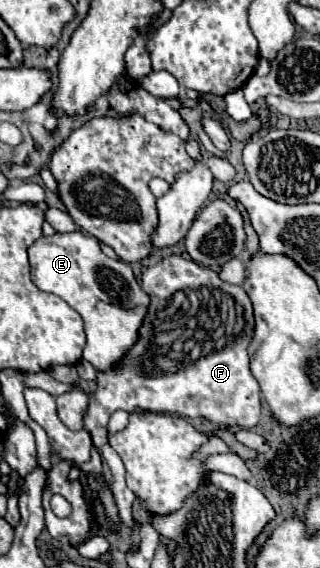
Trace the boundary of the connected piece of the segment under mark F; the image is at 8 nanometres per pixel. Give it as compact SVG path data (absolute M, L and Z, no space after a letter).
M171 255L149 267L141 279L143 291L151 297L147 315L141 323L139 337L131 345L129 353L121 357L119 365L107 371L97 373L97 389L89 399L89 407L85 411L85 429L89 431L93 445L101 451L101 457L107 461L113 473L113 495L119 507L121 521L127 527L135 525L131 515L131 505L135 501L135 493L125 485L125 467L121 457L113 451L107 441L107 421L113 411L123 409L131 411L155 411L155 413L171 413L179 417L205 417L215 427L243 427L249 429L257 425L261 413L261 389L257 379L249 369L247 345L253 337L253 309L247 293L241 285L229 285L219 279L219 275L203 265L197 265L191 259L181 255Z

